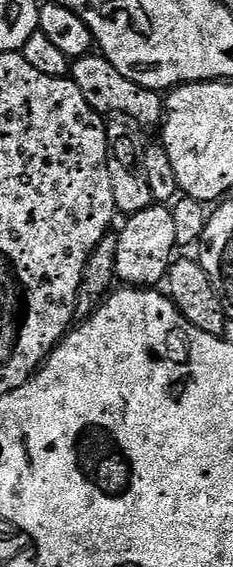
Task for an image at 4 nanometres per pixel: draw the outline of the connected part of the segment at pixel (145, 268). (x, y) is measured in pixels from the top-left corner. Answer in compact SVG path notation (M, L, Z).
M155 205L129 216L125 222L122 231L117 232L118 244L116 245L114 278L132 287L157 288L169 273L170 264L176 258L176 248L178 247L176 228L172 225L170 207Z

